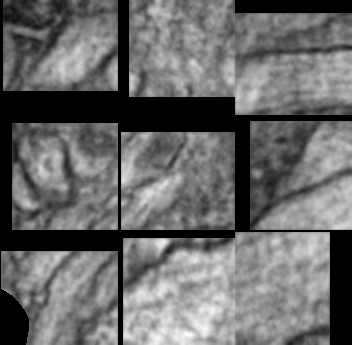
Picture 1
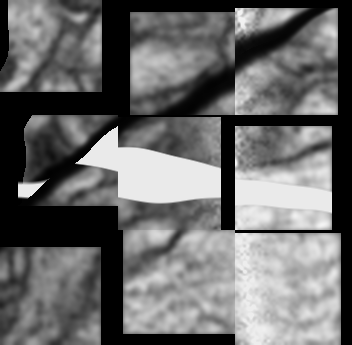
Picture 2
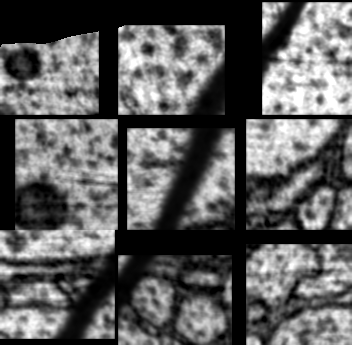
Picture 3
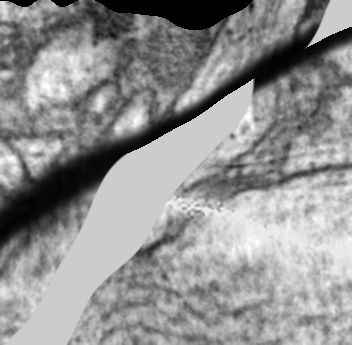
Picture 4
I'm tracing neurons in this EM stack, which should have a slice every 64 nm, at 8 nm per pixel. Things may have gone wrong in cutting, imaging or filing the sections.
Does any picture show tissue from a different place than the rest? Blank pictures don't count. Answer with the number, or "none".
3

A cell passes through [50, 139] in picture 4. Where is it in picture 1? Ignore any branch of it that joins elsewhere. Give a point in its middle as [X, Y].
[95, 147]

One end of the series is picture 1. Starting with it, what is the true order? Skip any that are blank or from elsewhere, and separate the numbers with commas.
1, 2, 4

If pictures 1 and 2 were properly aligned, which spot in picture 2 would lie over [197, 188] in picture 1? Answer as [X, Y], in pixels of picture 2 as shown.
[197, 134]

